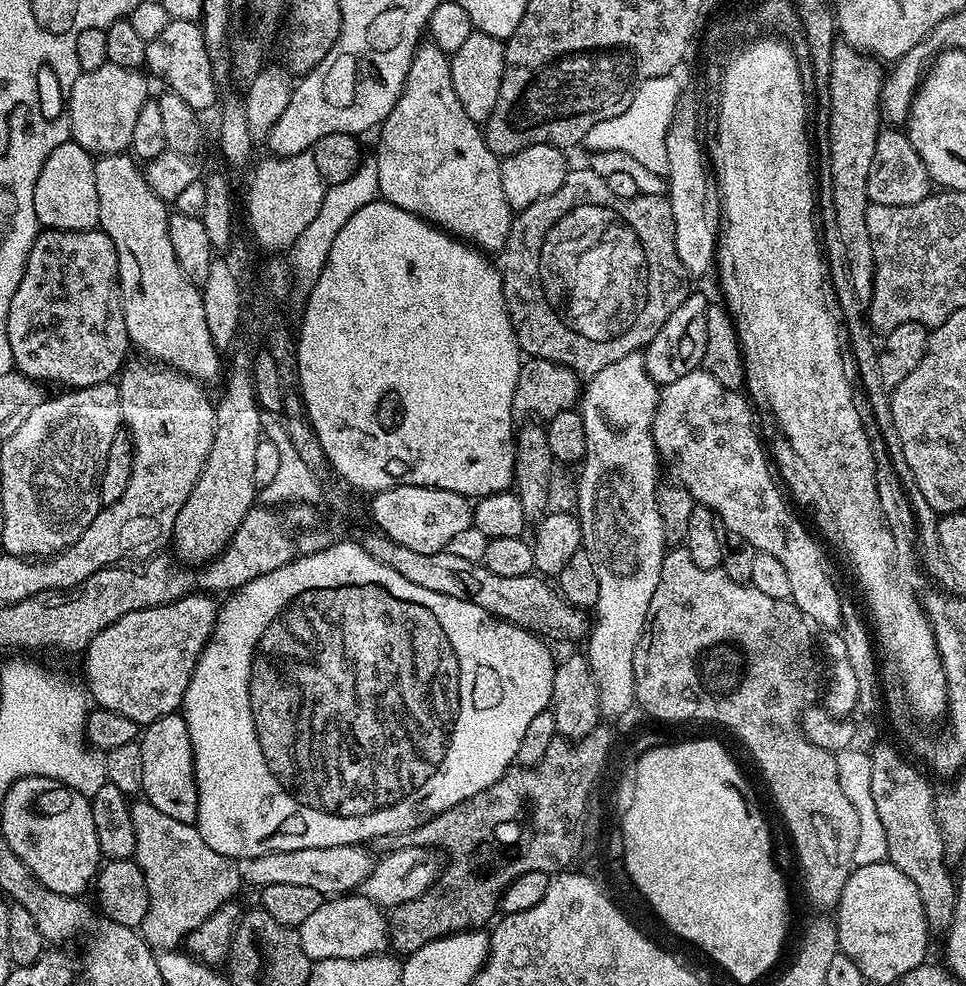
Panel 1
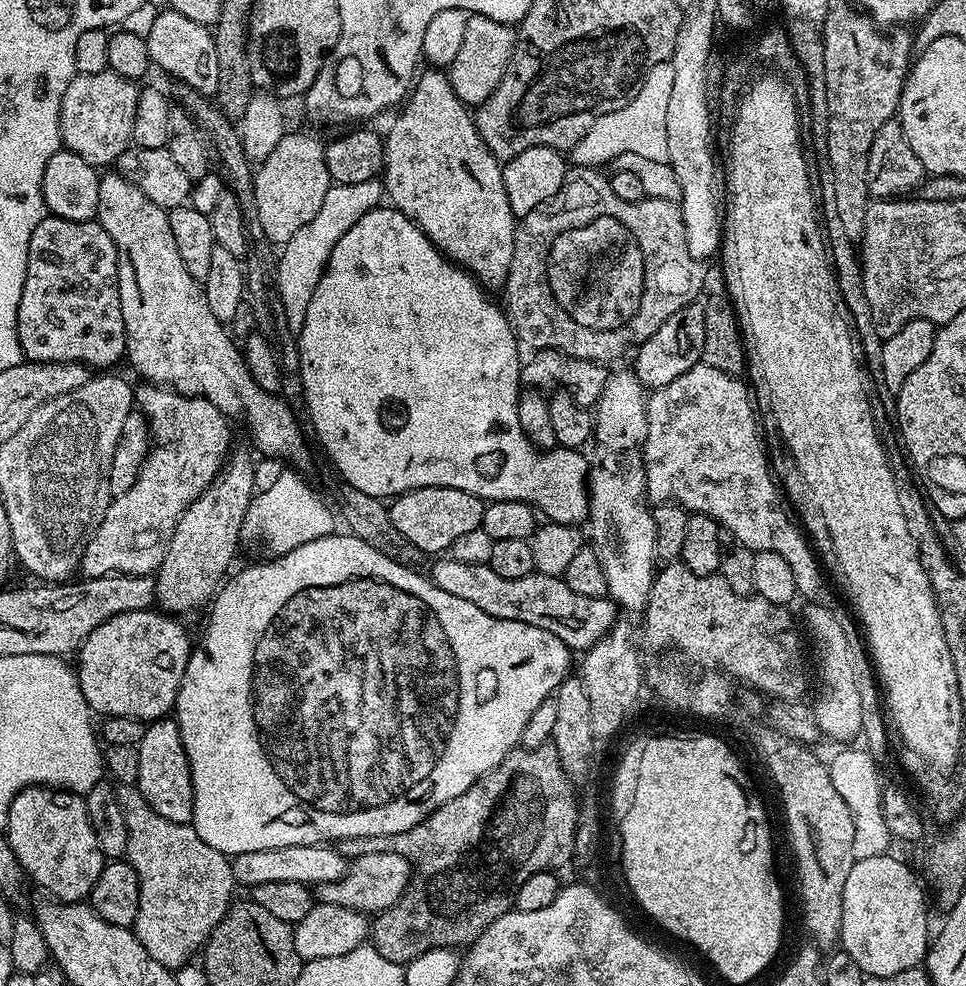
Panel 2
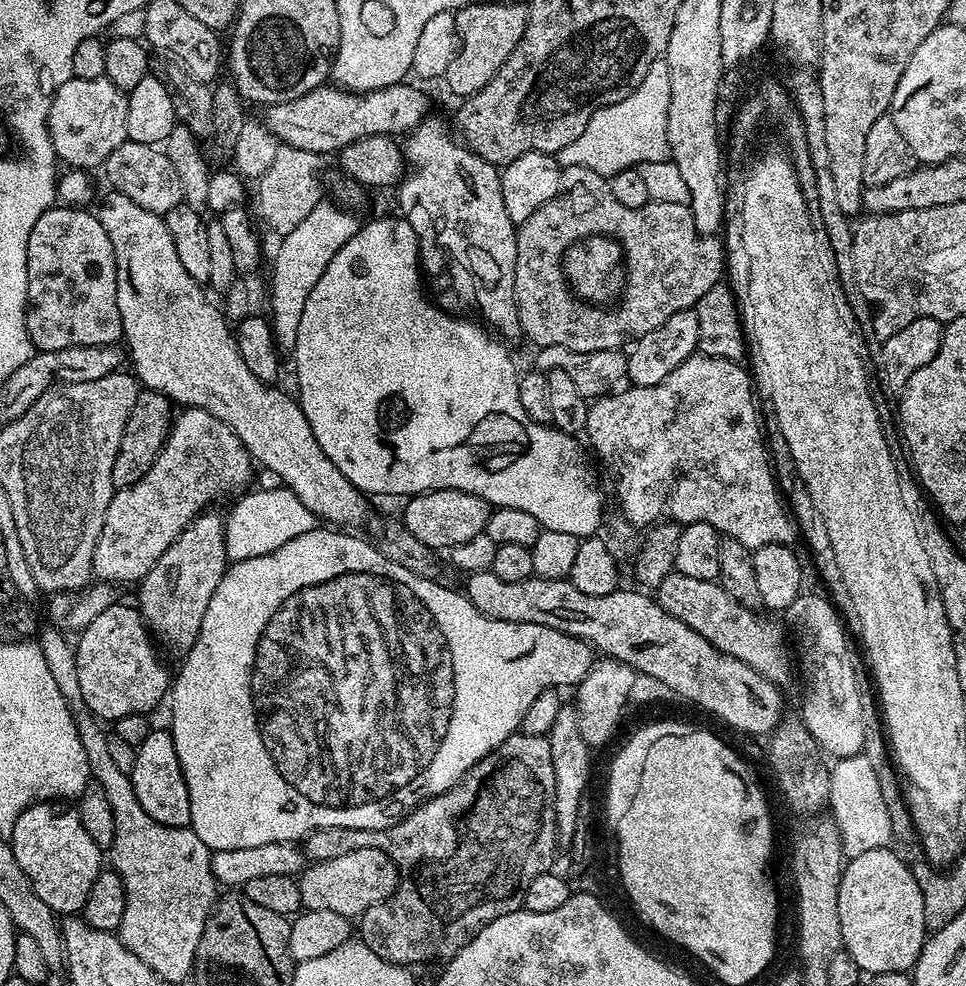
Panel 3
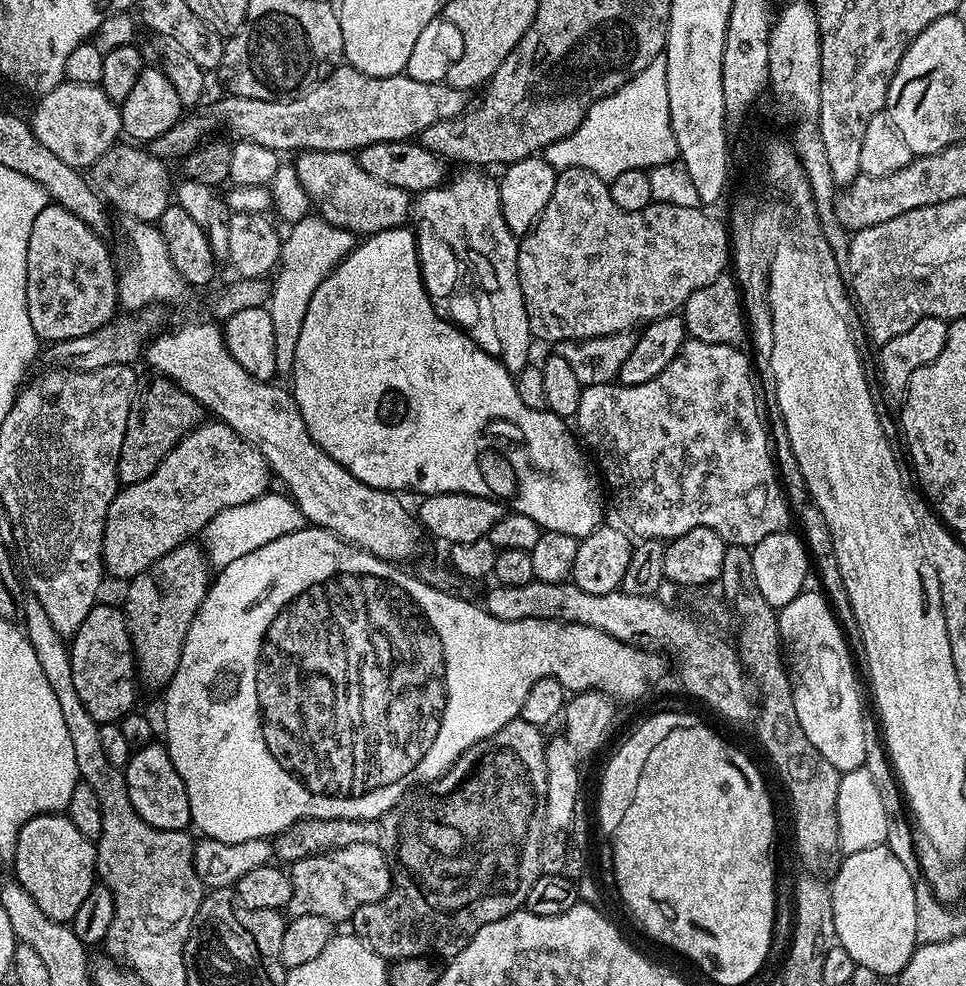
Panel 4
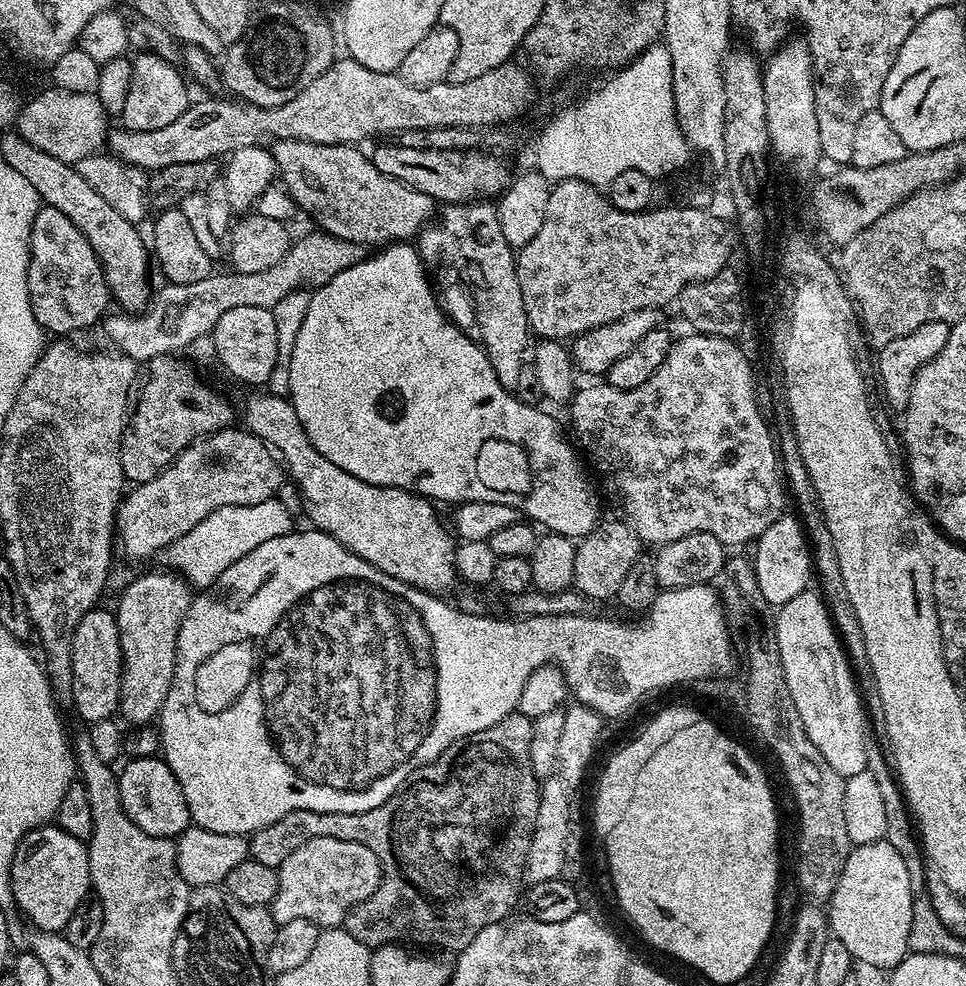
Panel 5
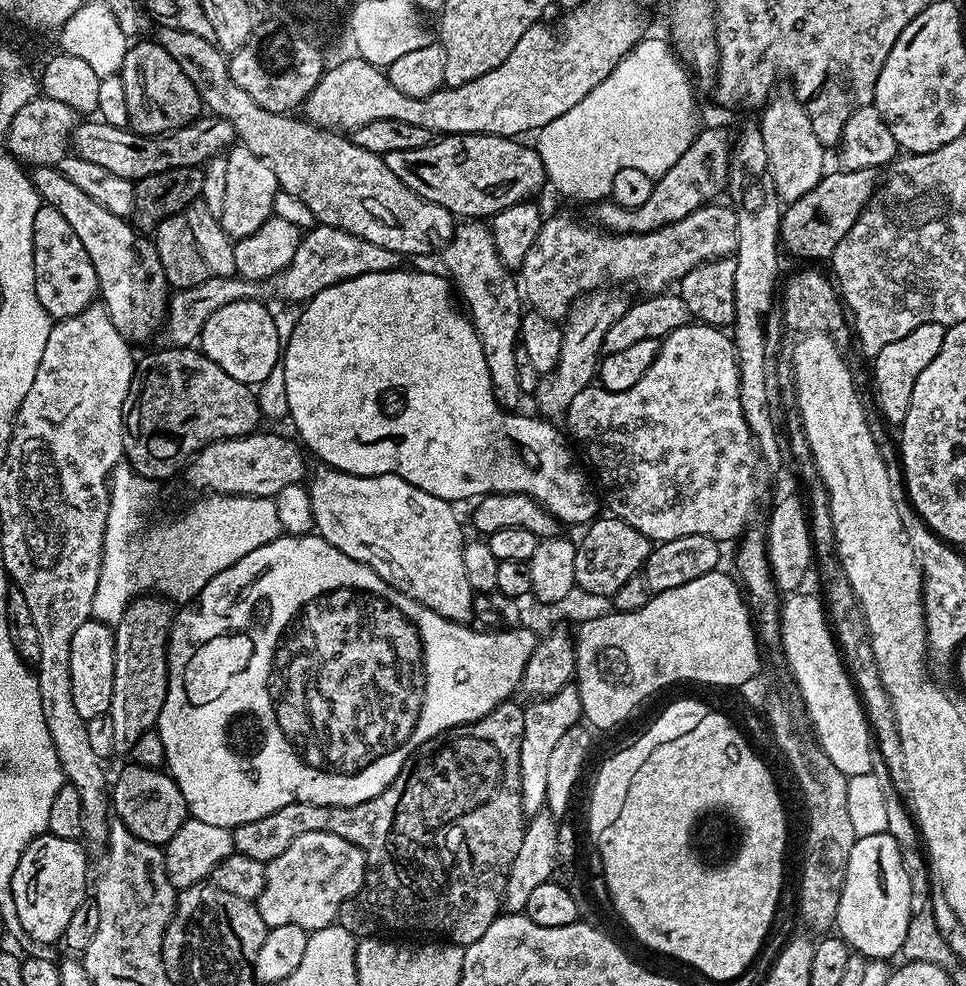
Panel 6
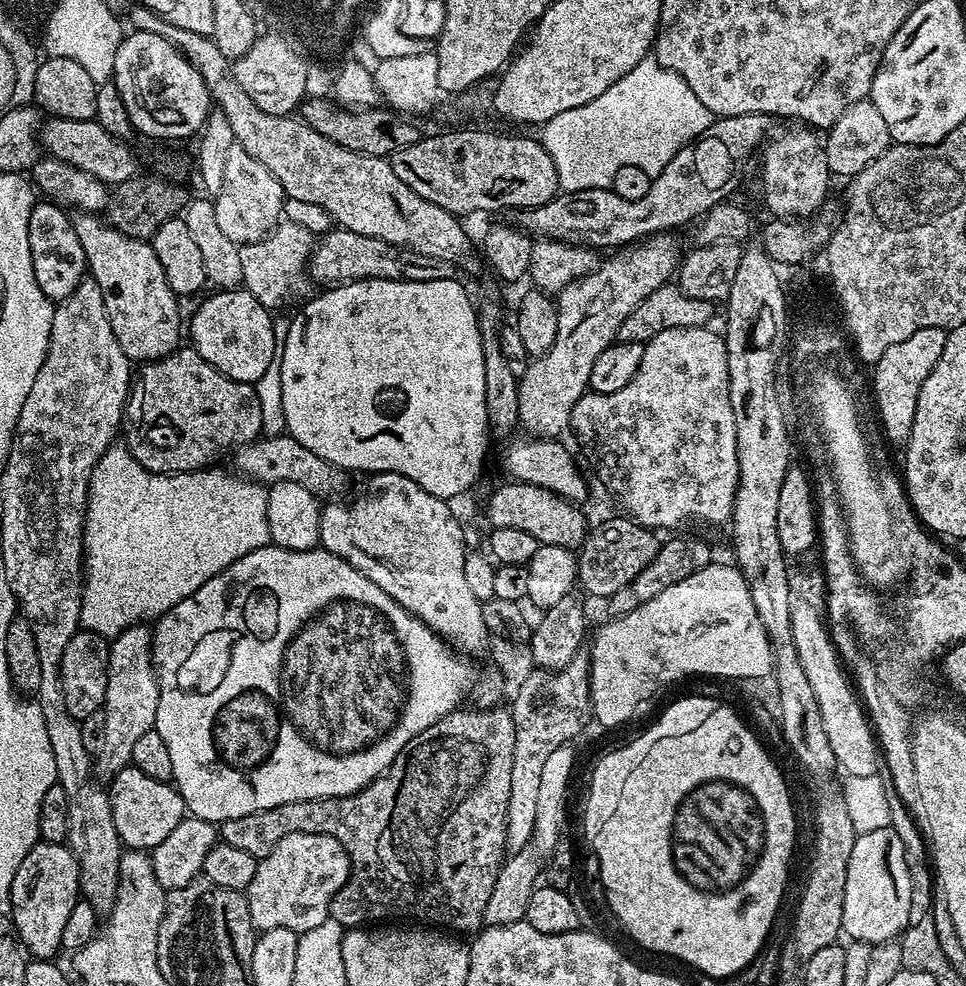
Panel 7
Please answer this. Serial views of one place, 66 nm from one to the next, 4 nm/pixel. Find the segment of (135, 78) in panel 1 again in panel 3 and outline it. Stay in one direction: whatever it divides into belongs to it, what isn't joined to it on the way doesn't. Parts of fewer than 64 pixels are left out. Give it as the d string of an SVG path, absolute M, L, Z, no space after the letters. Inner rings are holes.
M103 75L98 78L73 78L68 80L54 94L48 116L48 134L50 142L54 146L57 157L65 160L68 168L83 168L85 170L99 169L122 146L122 142L128 139L126 134L126 110L128 109L128 97L114 82L110 82Z

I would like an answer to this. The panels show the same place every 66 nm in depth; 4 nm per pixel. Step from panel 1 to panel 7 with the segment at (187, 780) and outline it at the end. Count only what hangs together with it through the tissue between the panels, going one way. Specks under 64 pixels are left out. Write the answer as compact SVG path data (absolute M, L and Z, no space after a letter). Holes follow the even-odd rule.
M131 766L117 772L107 785L108 801L110 802L110 814L114 814L114 830L118 830L118 838L121 845L128 850L151 850L158 846L158 842L163 842L169 834L174 831L174 826L182 822L186 815L184 799L179 792L167 780L150 778L142 774L142 770Z

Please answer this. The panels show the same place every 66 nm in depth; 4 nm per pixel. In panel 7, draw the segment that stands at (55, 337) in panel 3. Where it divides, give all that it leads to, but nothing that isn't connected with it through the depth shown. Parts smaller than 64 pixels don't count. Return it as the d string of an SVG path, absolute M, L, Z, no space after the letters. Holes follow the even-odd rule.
M55 202L33 203L28 223L28 237L30 262L34 266L34 278L38 278L38 287L42 294L46 294L46 298L53 302L70 298L78 282L86 275L82 242L78 242L78 234L74 234L71 215Z

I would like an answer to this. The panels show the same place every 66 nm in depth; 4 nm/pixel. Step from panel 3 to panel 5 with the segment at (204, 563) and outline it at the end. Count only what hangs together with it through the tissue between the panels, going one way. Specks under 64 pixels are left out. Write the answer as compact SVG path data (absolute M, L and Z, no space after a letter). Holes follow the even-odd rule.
M175 570L164 572L146 572L130 581L120 596L120 601L114 605L116 621L118 622L118 638L122 642L122 690L120 691L119 715L128 726L148 726L159 717L162 706L166 702L166 694L170 694L170 686L174 678L176 665L176 643L182 618L192 605L193 589L187 580Z

